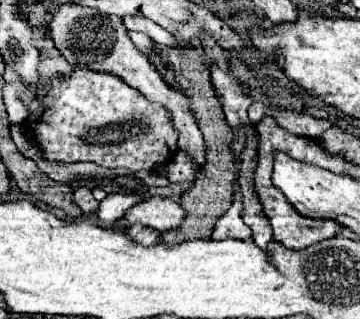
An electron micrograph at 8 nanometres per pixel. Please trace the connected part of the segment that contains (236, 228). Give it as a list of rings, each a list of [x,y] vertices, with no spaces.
[[[233,184],[233,204],[231,208],[217,220],[215,230],[213,230],[213,240],[225,240],[225,238],[239,238],[239,240],[249,240],[251,238],[251,228],[241,220],[241,190],[239,184]]]

